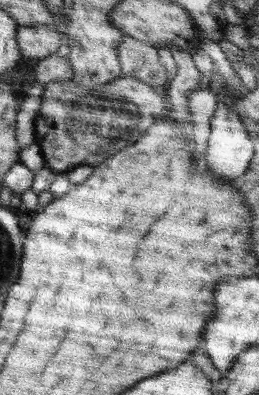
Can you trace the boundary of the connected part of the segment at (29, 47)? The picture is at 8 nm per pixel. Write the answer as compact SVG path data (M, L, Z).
M49 25L18 26L16 38L22 58L27 61L43 59L57 52L65 35Z

